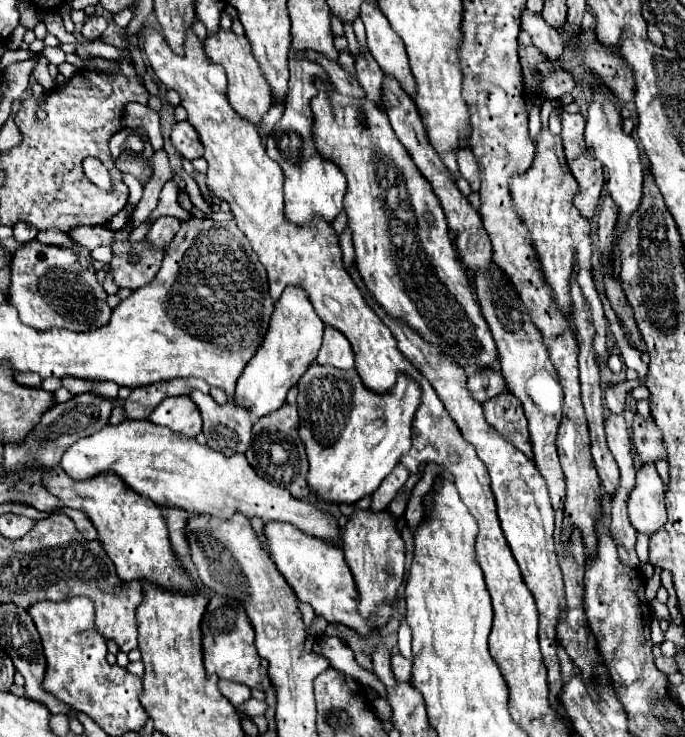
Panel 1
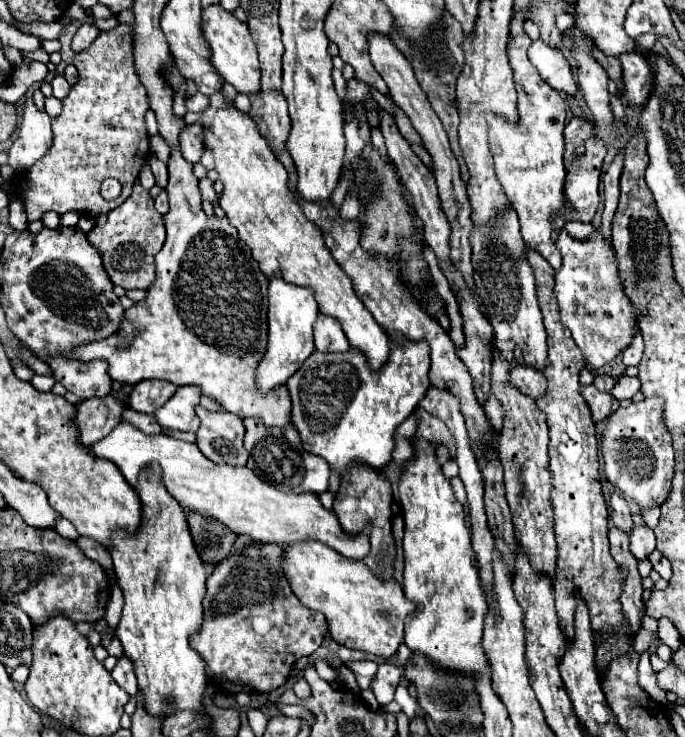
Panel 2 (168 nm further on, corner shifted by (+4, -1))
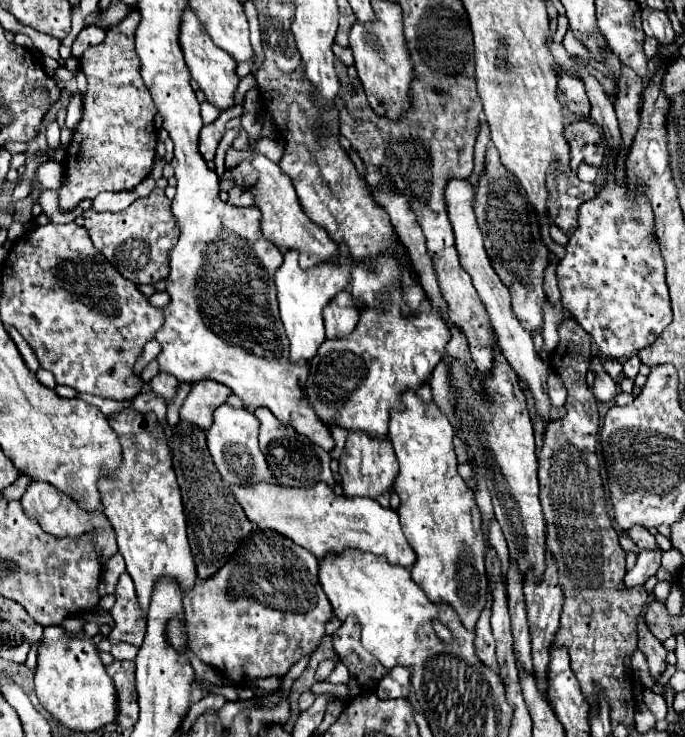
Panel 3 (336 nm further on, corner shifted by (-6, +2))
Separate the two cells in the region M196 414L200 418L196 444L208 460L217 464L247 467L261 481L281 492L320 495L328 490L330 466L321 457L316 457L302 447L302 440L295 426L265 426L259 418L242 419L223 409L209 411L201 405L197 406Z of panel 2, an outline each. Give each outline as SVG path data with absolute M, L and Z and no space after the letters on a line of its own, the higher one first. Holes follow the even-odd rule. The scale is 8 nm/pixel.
M201 405L197 406L196 414L200 418L196 444L205 458L217 464L246 467L244 419L223 409L209 411Z
M244 418L246 434L244 445L248 460L246 467L261 481L286 493L313 493L320 495L328 490L330 466L321 457L316 457L302 447L302 440L295 426L265 426L259 418Z

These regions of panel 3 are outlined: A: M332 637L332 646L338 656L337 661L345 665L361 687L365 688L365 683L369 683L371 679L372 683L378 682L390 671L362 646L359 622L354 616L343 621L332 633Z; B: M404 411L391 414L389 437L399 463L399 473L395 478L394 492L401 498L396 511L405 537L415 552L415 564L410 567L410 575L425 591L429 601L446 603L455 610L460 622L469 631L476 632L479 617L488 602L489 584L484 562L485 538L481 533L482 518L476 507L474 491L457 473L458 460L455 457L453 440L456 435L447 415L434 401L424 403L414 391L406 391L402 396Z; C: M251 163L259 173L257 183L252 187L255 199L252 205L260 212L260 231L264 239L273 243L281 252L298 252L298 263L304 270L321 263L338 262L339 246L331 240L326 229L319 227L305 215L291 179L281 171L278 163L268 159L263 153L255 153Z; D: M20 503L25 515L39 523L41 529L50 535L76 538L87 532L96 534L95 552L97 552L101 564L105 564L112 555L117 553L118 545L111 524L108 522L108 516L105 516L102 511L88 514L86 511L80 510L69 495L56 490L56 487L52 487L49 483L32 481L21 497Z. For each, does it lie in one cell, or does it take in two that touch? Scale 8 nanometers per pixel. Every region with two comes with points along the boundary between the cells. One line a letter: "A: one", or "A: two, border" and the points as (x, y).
A: one
B: one
C: one
D: one

